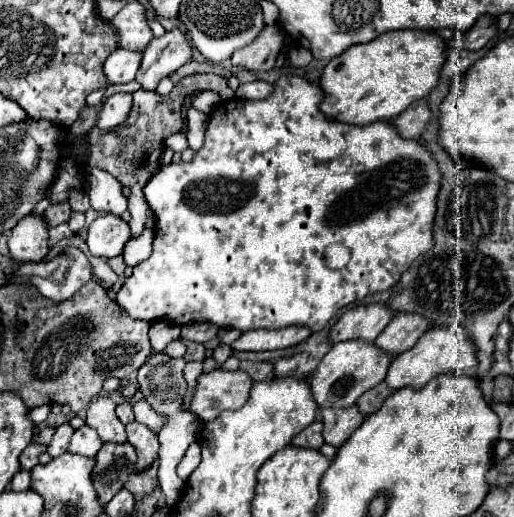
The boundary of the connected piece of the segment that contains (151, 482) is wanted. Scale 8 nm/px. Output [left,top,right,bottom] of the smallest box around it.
[124,459,158,501]

